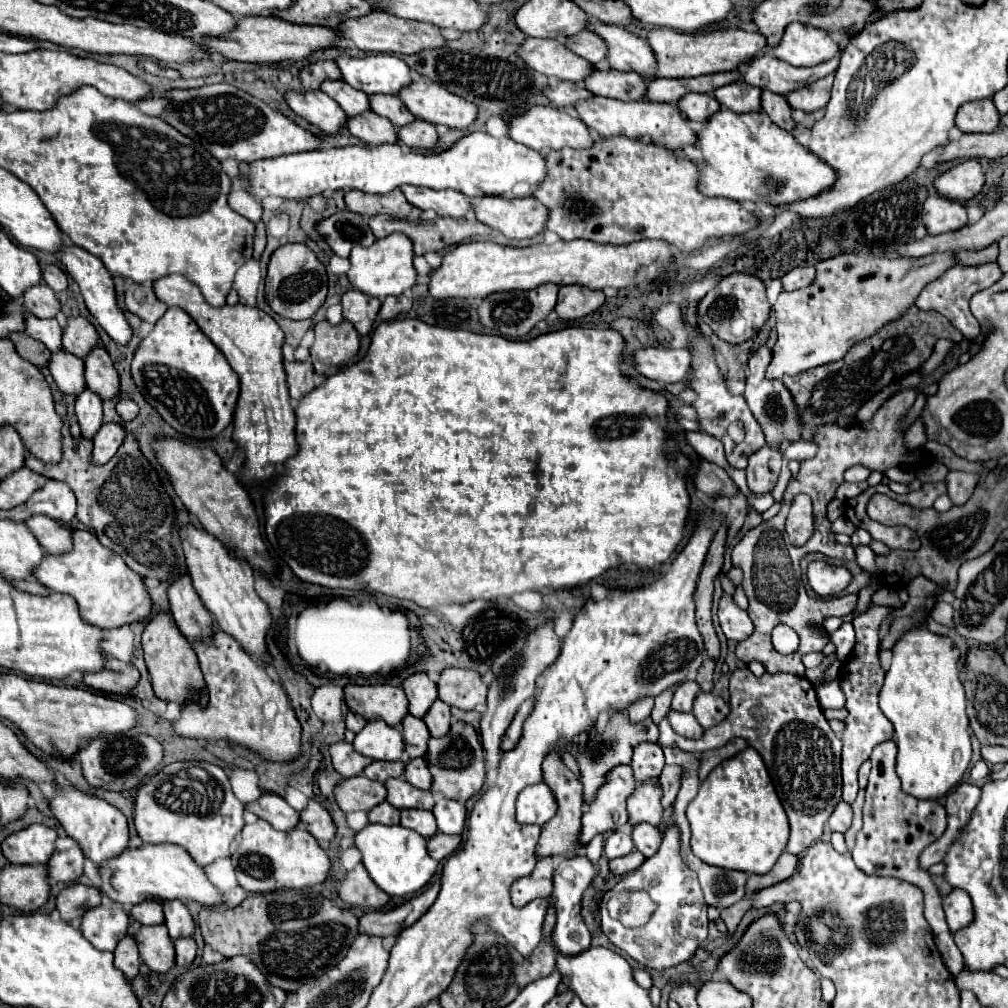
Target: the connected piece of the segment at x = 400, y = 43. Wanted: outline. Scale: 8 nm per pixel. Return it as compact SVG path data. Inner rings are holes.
M373 11L365 17L359 19L347 19L339 27L341 37L351 39L359 49L363 51L373 51L373 53L417 53L425 49L437 49L447 43L443 29L433 27L433 23L413 23L411 19L397 19L395 15L389 15L385 11Z

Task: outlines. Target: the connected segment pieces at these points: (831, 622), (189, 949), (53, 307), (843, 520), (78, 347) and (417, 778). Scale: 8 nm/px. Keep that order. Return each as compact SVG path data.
M853 613L841 618L829 617L824 620L823 626L827 632L831 633L836 631L843 623L853 622L853 619L855 619L855 615Z
M183 937L183 939L177 939L175 941L175 961L179 967L191 967L195 957L197 957L197 943L193 937Z
M37 285L37 287L27 289L23 293L23 303L25 303L25 309L29 307L29 313L33 313L41 319L57 317L57 313L61 311L61 303L59 303L57 295L45 285Z
M839 517L837 521L833 521L831 529L833 529L833 533L847 533L847 535L853 535L857 531L857 527L847 517Z
M69 317L69 325L63 333L63 349L77 355L79 359L85 359L93 347L99 345L99 333L97 329L83 317Z
M409 759L405 765L405 779L417 789L431 791L431 775L425 759Z

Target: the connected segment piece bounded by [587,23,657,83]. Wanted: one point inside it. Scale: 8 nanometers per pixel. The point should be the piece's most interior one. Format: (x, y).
(627, 52)

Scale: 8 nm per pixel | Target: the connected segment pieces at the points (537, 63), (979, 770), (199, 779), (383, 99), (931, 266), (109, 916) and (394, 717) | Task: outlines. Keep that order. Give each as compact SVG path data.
M529 37L521 45L519 55L531 69L557 81L585 83L585 79L595 71L595 65L585 63L579 55L573 55L573 51L569 51L569 47L561 41Z
M985 761L975 763L975 767L971 769L971 777L973 777L975 783L983 783L983 781L989 777L989 767L987 767L987 763L985 763Z
M181 761L163 767L157 775L137 789L135 797L135 829L145 843L177 843L189 851L199 865L211 865L217 859L231 855L231 841L241 833L245 805L233 795L227 773L213 763Z
M371 95L371 107L377 115L393 121L395 127L403 127L417 121L417 117L399 101L399 97L393 95Z
M841 253L831 259L819 261L815 265L817 275L809 287L801 291L783 291L775 303L775 317L777 317L777 333L779 339L773 347L773 361L767 367L767 375L771 379L781 379L783 375L797 375L801 371L833 363L849 351L849 347L857 345L861 339L875 335L885 323L899 319L917 299L921 289L935 281L943 271L947 271L953 261L953 253L933 253L921 259L887 259L887 257L873 257L873 255L855 255L855 253Z
M99 905L95 909L85 911L81 919L81 933L99 951L113 951L119 939L127 935L127 927L129 927L129 915L121 907L111 909Z
M347 685L345 701L353 713L365 717L367 721L383 719L391 727L401 725L401 719L409 713L409 703L405 699L405 691L401 687L393 687L393 685Z

